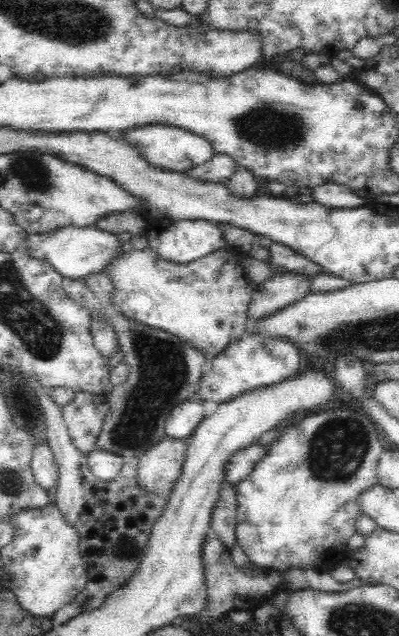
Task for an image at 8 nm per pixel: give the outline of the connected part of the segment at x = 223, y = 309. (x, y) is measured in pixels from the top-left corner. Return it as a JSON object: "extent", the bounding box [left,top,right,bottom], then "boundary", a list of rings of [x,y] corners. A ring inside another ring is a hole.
{"extent":[105,241,256,361],"boundary":[[[126,241],[122,247],[121,253],[105,270],[114,285],[113,293],[108,300],[117,312],[190,343],[192,347],[202,351],[208,361],[212,360],[214,355],[220,354],[230,343],[248,334],[247,310],[256,286],[248,278],[245,268],[238,263],[238,256],[243,256],[244,252],[236,247],[228,248],[226,251],[225,247],[194,262],[182,264],[158,257],[152,249],[152,244],[138,250]]]}

